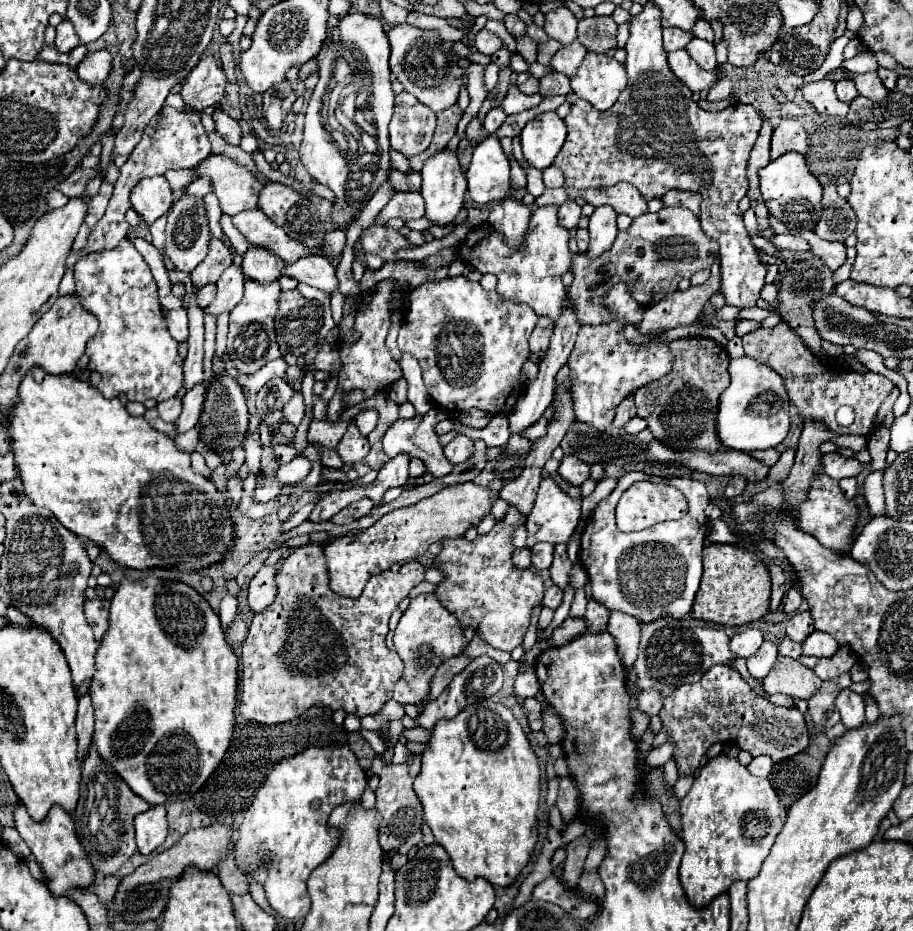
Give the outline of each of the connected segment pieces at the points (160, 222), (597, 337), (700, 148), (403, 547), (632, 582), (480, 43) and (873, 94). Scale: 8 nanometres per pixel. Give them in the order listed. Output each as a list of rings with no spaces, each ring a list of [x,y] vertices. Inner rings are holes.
[[[167,211],[161,219],[157,219],[157,221],[151,225],[153,245],[155,245],[157,249],[161,249],[161,251],[165,251],[165,219],[167,219],[167,215],[169,215],[169,211]]]
[[[617,283],[617,287],[609,291],[605,305],[613,309],[619,319],[603,327],[581,327],[577,333],[575,349],[569,357],[575,417],[579,423],[587,423],[597,431],[605,431],[611,425],[615,407],[621,403],[621,399],[631,395],[633,389],[639,389],[641,385],[649,385],[657,377],[663,377],[673,365],[673,355],[669,353],[669,347],[665,343],[635,345],[621,335],[621,325],[635,325],[637,321],[641,321],[645,311],[645,307],[637,305],[631,299],[631,291],[625,283]]]
[[[653,3],[643,7],[643,13],[631,19],[631,35],[625,45],[627,59],[627,89],[621,93],[617,105],[609,111],[598,111],[590,103],[579,99],[571,113],[565,117],[567,141],[559,151],[555,165],[565,175],[565,185],[575,189],[587,187],[611,187],[619,181],[635,185],[641,195],[649,199],[659,199],[669,189],[697,191],[701,193],[701,215],[699,223],[705,235],[719,245],[719,265],[721,265],[721,293],[727,305],[735,307],[755,307],[759,291],[765,285],[767,269],[761,265],[751,237],[743,225],[743,217],[737,209],[739,199],[747,193],[747,157],[761,129],[761,113],[753,105],[733,103],[723,111],[705,111],[693,99],[689,87],[679,81],[667,65],[667,53],[661,43],[661,13]]]
[[[461,483],[445,487],[415,505],[389,511],[369,529],[337,537],[335,541],[325,545],[329,587],[337,595],[359,597],[369,577],[377,575],[379,571],[387,571],[393,563],[417,559],[425,555],[431,543],[437,543],[443,537],[459,537],[467,531],[469,525],[477,525],[479,519],[489,513],[489,507],[497,497],[497,493],[481,489],[475,483]]]
[[[635,471],[619,477],[617,487],[611,491],[611,495],[595,507],[581,537],[579,561],[591,579],[595,601],[603,603],[607,609],[617,609],[633,615],[641,623],[649,623],[665,615],[677,619],[687,615],[693,609],[703,571],[701,549],[709,529],[709,521],[705,517],[707,505],[709,493],[705,489],[705,483],[691,477],[655,477]],[[637,481],[667,483],[677,487],[685,495],[689,511],[683,519],[677,521],[657,523],[655,527],[643,529],[639,533],[621,533],[615,525],[615,505],[621,499],[621,493]]]
[[[481,29],[481,31],[475,35],[473,43],[475,43],[477,51],[481,51],[481,53],[485,53],[485,55],[495,53],[495,51],[497,51],[497,49],[503,45],[503,43],[501,43],[501,39],[499,39],[497,35],[489,33],[487,29]]]
[[[863,73],[863,75],[855,75],[853,77],[855,81],[855,87],[859,91],[859,95],[875,101],[875,103],[881,103],[881,101],[887,101],[889,97],[889,91],[887,87],[881,83],[881,79],[877,77],[877,73]]]

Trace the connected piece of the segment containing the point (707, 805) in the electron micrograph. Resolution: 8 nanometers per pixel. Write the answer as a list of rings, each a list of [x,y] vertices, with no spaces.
[[[723,753],[707,761],[691,791],[683,797],[679,811],[685,841],[679,877],[695,907],[705,907],[713,897],[725,893],[731,881],[755,877],[787,817],[771,783],[753,777],[739,759]]]

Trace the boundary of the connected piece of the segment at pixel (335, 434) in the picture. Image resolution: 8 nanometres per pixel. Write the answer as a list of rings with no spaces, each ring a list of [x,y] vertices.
[[[313,420],[309,428],[308,441],[309,443],[315,441],[329,449],[335,449],[347,430],[347,423],[349,421],[329,423]]]

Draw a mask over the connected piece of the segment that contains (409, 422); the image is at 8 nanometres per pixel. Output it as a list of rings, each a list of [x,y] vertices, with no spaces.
[[[431,407],[429,413],[425,413],[425,415],[415,415],[413,419],[403,419],[403,417],[399,417],[395,423],[389,425],[387,433],[385,433],[383,439],[381,439],[383,451],[385,451],[389,457],[395,457],[395,455],[399,455],[399,453],[407,453],[409,457],[419,457],[419,459],[427,465],[427,471],[433,473],[435,477],[447,475],[447,473],[453,469],[453,465],[451,465],[451,463],[447,461],[447,457],[443,455],[443,447],[439,445],[437,433],[435,433],[435,423],[437,423],[437,421],[443,421],[443,419],[447,419],[447,417],[449,417],[447,409],[441,409],[441,407]]]

